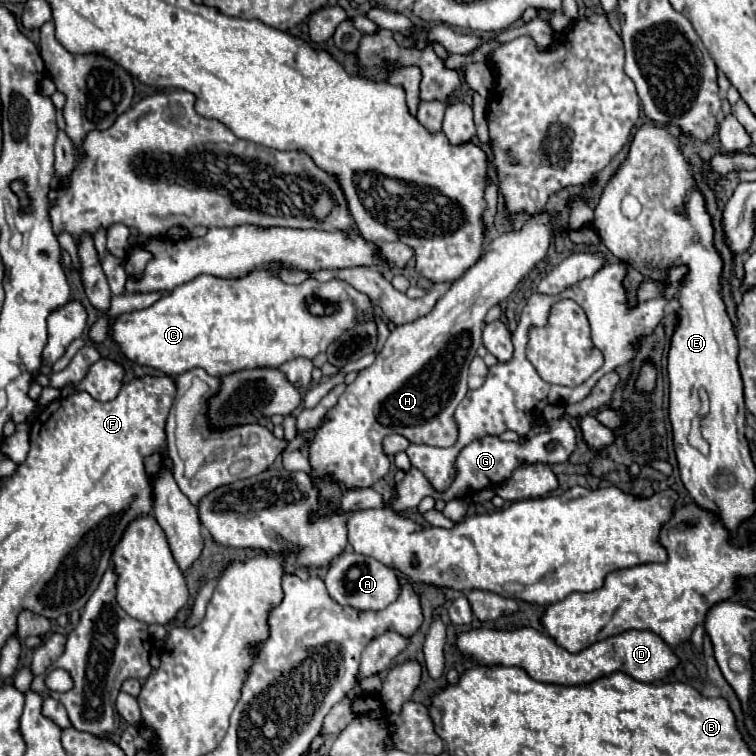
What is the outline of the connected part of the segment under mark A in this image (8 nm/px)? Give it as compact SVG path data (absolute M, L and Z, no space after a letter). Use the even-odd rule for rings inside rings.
M344 551L340 557L334 559L334 563L326 573L324 583L326 583L328 595L338 605L352 607L356 611L380 611L392 601L396 601L396 597L400 595L400 579L394 569L382 565L372 557L366 557L354 551Z

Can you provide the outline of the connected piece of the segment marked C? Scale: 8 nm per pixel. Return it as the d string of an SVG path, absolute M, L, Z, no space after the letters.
M252 271L242 279L200 275L184 285L178 285L146 309L120 315L112 325L112 341L118 343L122 353L140 367L152 367L170 377L178 377L200 367L208 375L220 377L240 369L280 367L296 357L314 359L360 319L374 319L372 303L364 293L340 279L332 279L328 283L308 279L302 285L288 285L270 271Z

